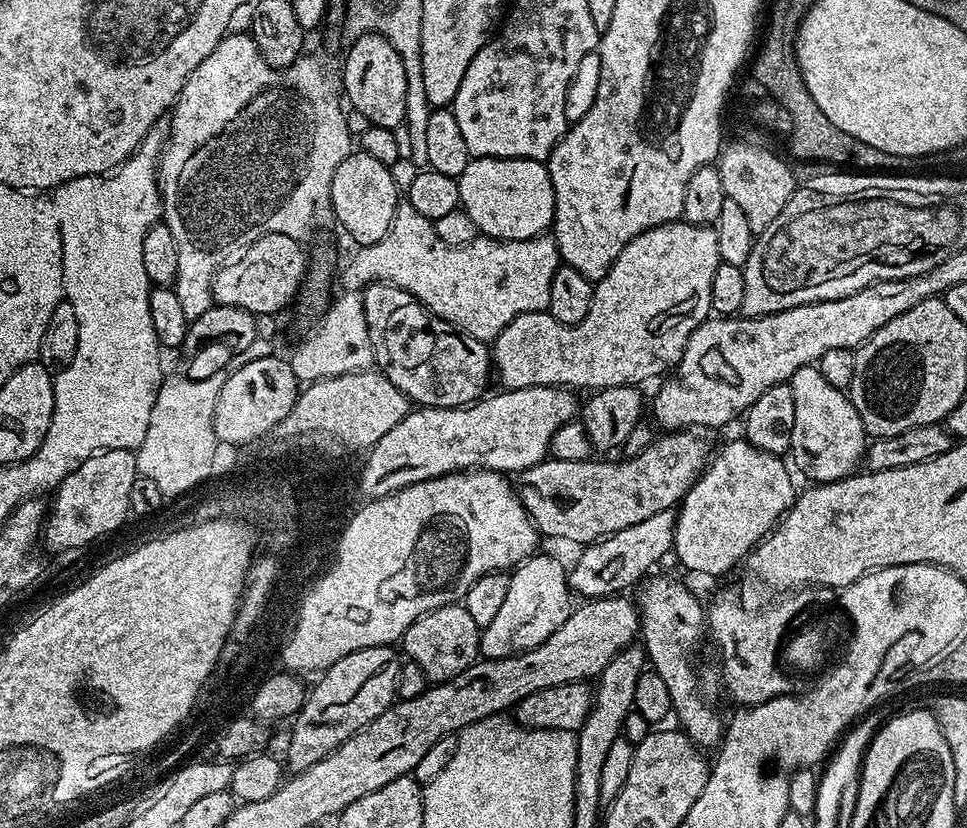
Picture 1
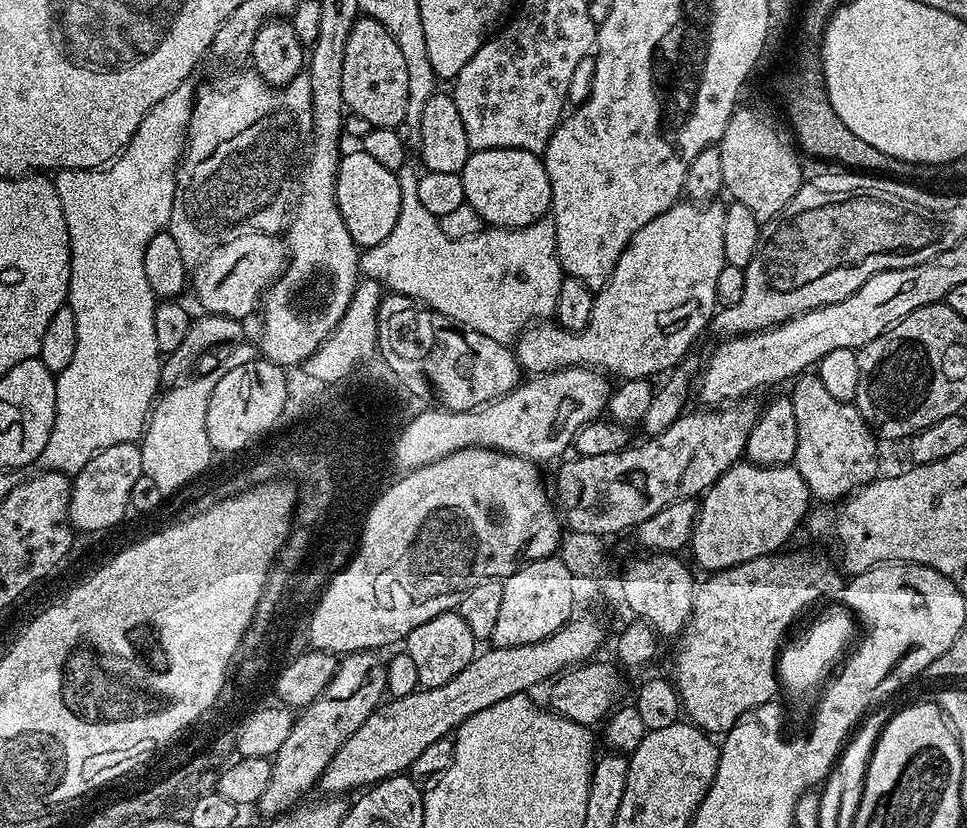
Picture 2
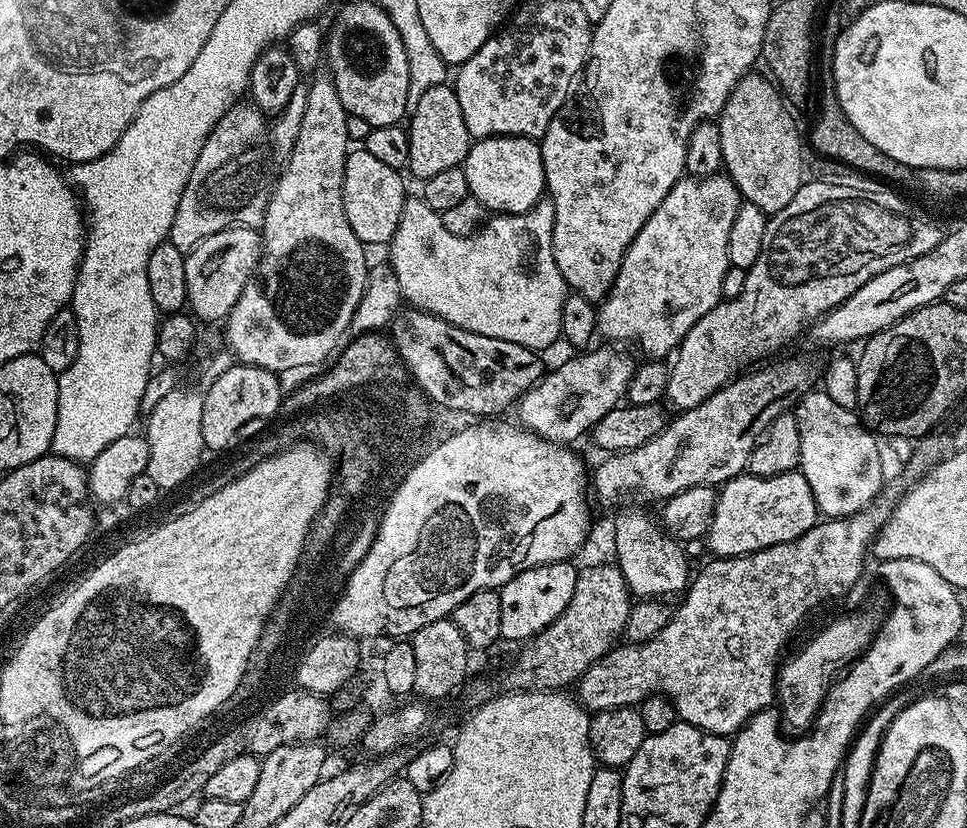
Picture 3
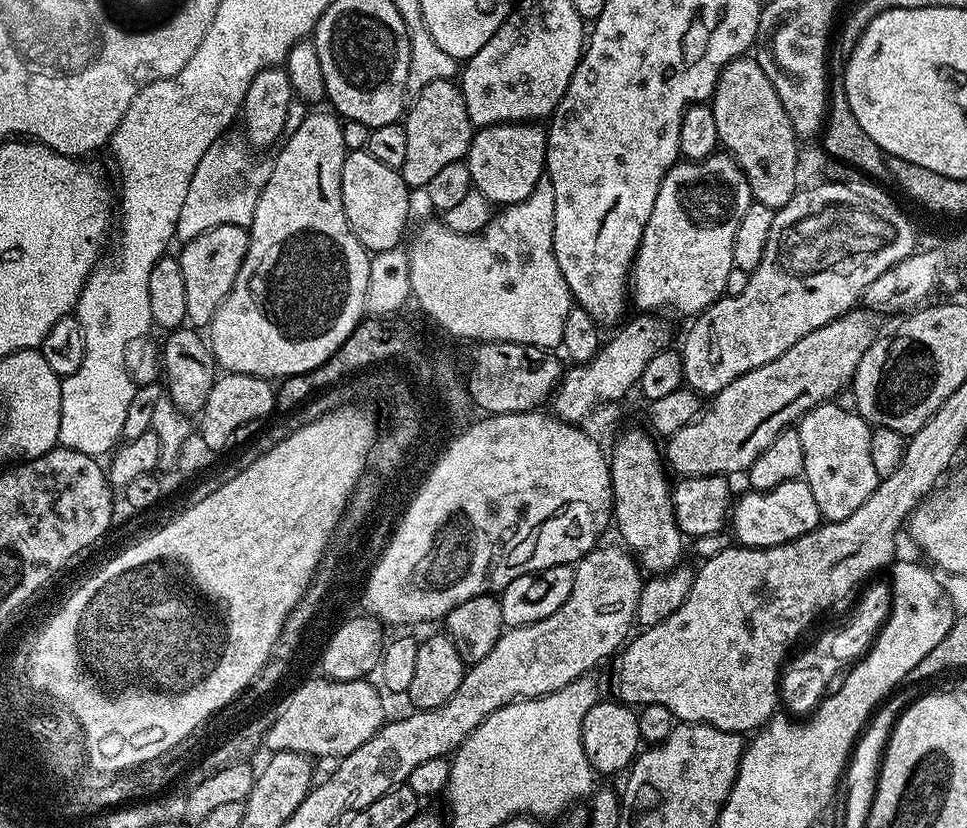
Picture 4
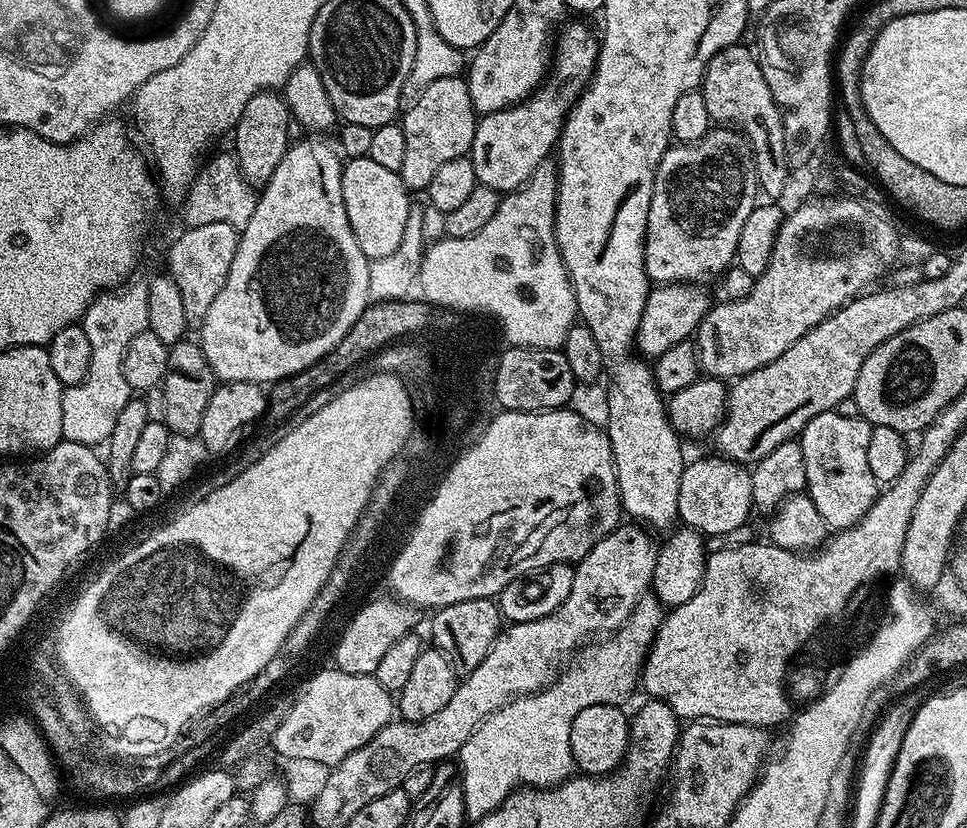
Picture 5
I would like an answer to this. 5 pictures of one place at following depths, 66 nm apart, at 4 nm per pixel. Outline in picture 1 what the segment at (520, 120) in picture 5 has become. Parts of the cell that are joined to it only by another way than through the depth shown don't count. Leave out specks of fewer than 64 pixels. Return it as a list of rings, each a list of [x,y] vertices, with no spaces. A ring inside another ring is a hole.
[[[472,158],[469,159],[466,170],[458,177],[458,190],[460,191],[460,208],[467,214],[481,237],[490,240],[525,240],[535,236],[543,236],[551,229],[552,220],[556,216],[556,203],[554,202],[554,186],[550,182],[548,165],[543,160],[527,160],[526,158]]]

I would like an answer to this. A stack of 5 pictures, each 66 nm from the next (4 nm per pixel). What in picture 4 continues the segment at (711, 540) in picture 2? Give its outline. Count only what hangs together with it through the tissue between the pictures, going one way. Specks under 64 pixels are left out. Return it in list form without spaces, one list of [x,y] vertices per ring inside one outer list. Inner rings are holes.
[[[803,478],[786,480],[768,491],[746,491],[744,497],[737,499],[730,509],[730,529],[736,535],[735,543],[745,548],[773,548],[791,540],[802,538],[802,534],[810,534],[819,528],[822,517],[818,510],[818,502],[814,502],[814,494]]]

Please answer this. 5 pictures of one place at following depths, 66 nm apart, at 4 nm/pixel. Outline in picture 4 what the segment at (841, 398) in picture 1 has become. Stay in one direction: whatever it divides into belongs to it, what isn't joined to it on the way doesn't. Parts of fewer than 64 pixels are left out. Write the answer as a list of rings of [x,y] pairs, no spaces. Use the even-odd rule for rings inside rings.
[[[829,402],[814,406],[801,416],[798,431],[805,455],[802,478],[814,494],[814,502],[818,502],[821,517],[828,522],[850,518],[874,494],[882,479],[872,457],[873,429],[859,412],[842,410],[842,406]]]

